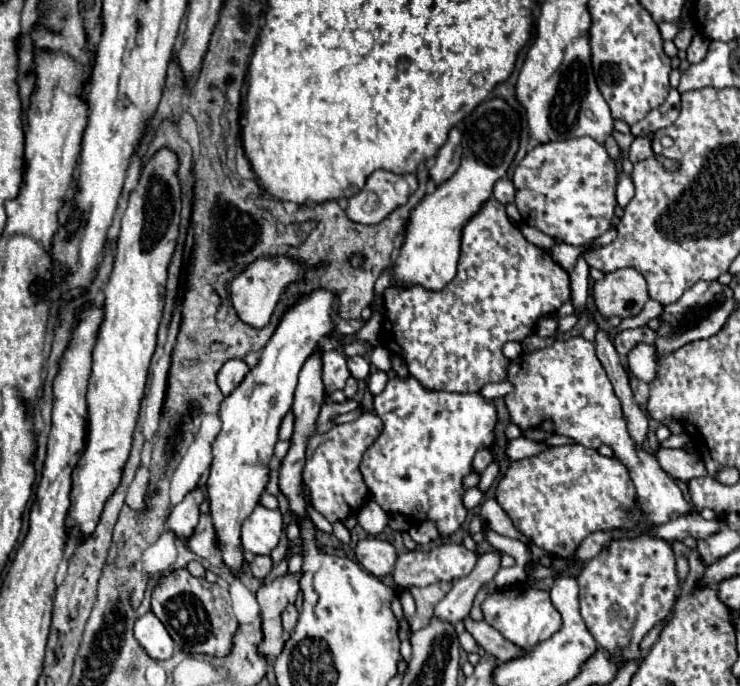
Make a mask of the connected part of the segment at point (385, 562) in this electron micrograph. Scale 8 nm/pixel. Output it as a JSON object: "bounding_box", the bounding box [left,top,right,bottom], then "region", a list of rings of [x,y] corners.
{"bounding_box":[356,538,396,578],"region":[[[366,538],[358,542],[356,548],[356,558],[376,578],[392,574],[392,568],[396,564],[396,550],[390,542],[382,542],[376,538]]]}

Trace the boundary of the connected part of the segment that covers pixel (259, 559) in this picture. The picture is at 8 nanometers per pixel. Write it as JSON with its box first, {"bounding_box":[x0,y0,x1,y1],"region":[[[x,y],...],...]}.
{"bounding_box":[248,556,272,580],"region":[[[252,556],[248,560],[248,568],[254,578],[264,580],[268,576],[268,572],[272,570],[272,560],[270,560],[270,556]]]}

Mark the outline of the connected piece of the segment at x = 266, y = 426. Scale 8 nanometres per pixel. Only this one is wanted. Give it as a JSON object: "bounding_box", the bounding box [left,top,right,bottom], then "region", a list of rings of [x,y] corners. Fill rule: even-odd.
{"bounding_box":[206,288,360,572],"region":[[[316,288],[292,304],[280,318],[276,332],[262,348],[260,362],[250,368],[240,386],[222,400],[220,420],[222,430],[212,446],[212,466],[206,482],[210,500],[210,514],[218,534],[222,564],[234,572],[242,568],[244,554],[240,546],[240,526],[260,502],[260,494],[268,482],[268,464],[278,442],[278,428],[282,418],[292,408],[298,372],[316,350],[322,338],[330,334],[356,334],[360,320],[344,320],[336,310],[336,296],[326,288]]]}

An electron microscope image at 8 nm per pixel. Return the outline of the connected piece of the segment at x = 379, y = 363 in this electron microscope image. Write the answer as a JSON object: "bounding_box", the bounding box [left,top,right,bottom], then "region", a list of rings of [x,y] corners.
{"bounding_box":[370,346,392,372],"region":[[[376,346],[376,348],[372,350],[370,362],[372,362],[378,370],[384,370],[384,372],[388,372],[388,370],[392,368],[392,364],[390,364],[390,354],[388,354],[388,350],[382,348],[382,346]]]}

